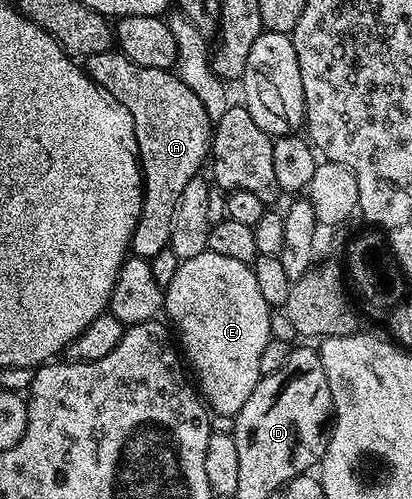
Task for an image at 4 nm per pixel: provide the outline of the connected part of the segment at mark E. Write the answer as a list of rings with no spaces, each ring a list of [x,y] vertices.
[[[199,250],[196,258],[188,258],[179,263],[172,282],[164,286],[164,312],[165,315],[170,315],[169,323],[176,333],[185,363],[209,411],[220,416],[237,416],[244,402],[248,402],[248,394],[256,390],[262,379],[260,354],[272,339],[272,305],[264,302],[264,294],[260,294],[260,285],[256,282],[253,267],[244,262],[236,262],[236,258],[224,258],[224,254]]]

